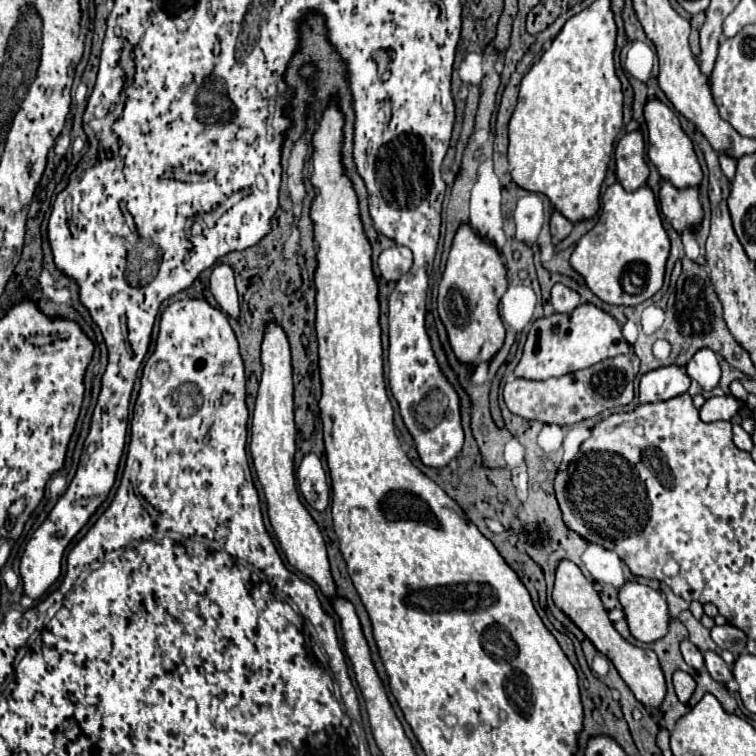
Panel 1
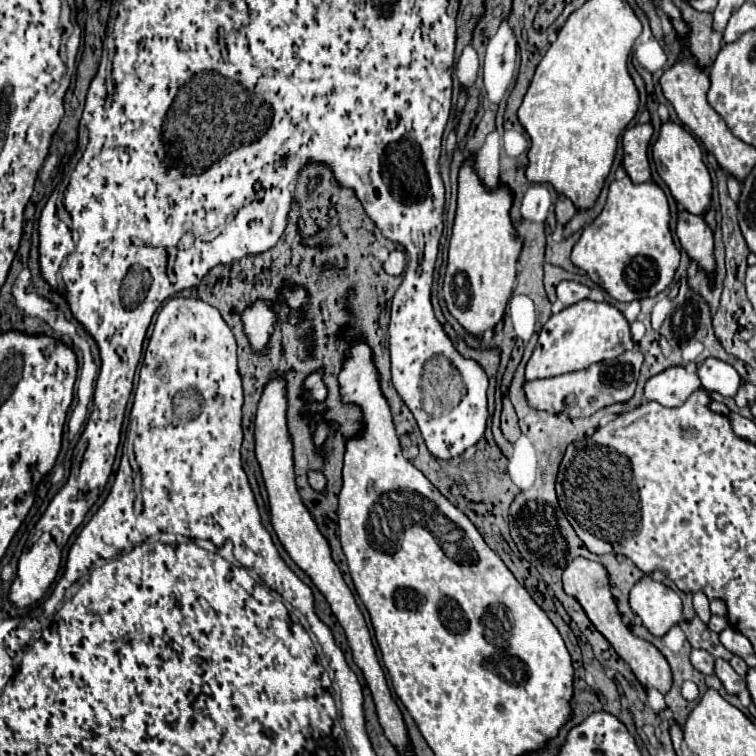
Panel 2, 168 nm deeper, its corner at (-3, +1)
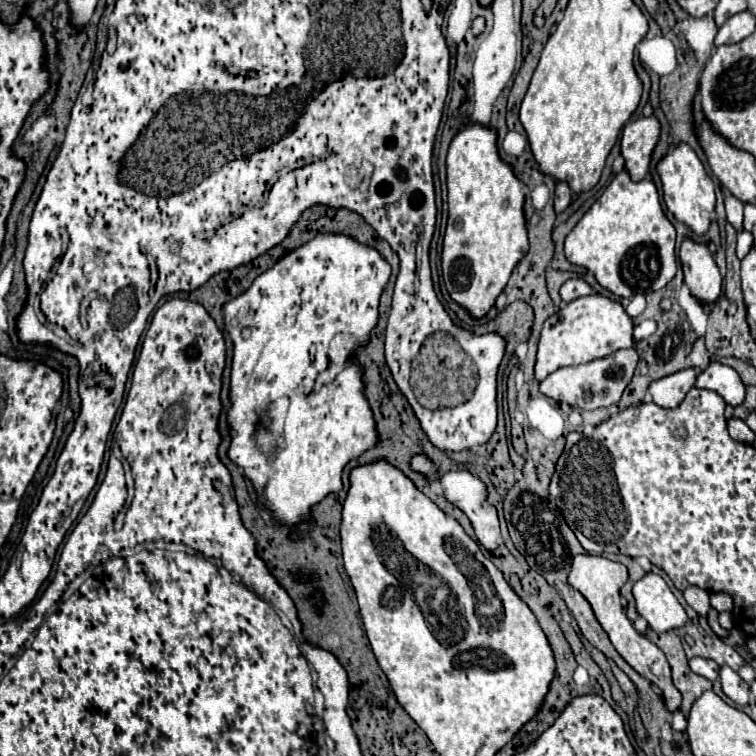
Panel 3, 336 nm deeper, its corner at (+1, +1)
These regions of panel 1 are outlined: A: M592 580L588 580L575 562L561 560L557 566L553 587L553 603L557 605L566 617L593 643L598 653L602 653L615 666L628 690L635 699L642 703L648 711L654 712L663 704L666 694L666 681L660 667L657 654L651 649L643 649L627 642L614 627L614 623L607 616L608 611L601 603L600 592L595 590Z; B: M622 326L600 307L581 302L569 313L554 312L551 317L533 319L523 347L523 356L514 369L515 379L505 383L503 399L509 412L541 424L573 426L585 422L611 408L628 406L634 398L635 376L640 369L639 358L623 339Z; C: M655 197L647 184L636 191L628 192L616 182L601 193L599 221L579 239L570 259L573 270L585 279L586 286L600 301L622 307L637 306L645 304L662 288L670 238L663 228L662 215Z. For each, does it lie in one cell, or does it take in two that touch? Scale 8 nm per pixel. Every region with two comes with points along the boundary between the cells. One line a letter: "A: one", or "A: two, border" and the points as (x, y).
A: one
B: two, border (630, 351), (610, 356), (602, 361), (560, 376), (551, 376), (541, 380), (515, 377)
C: one

